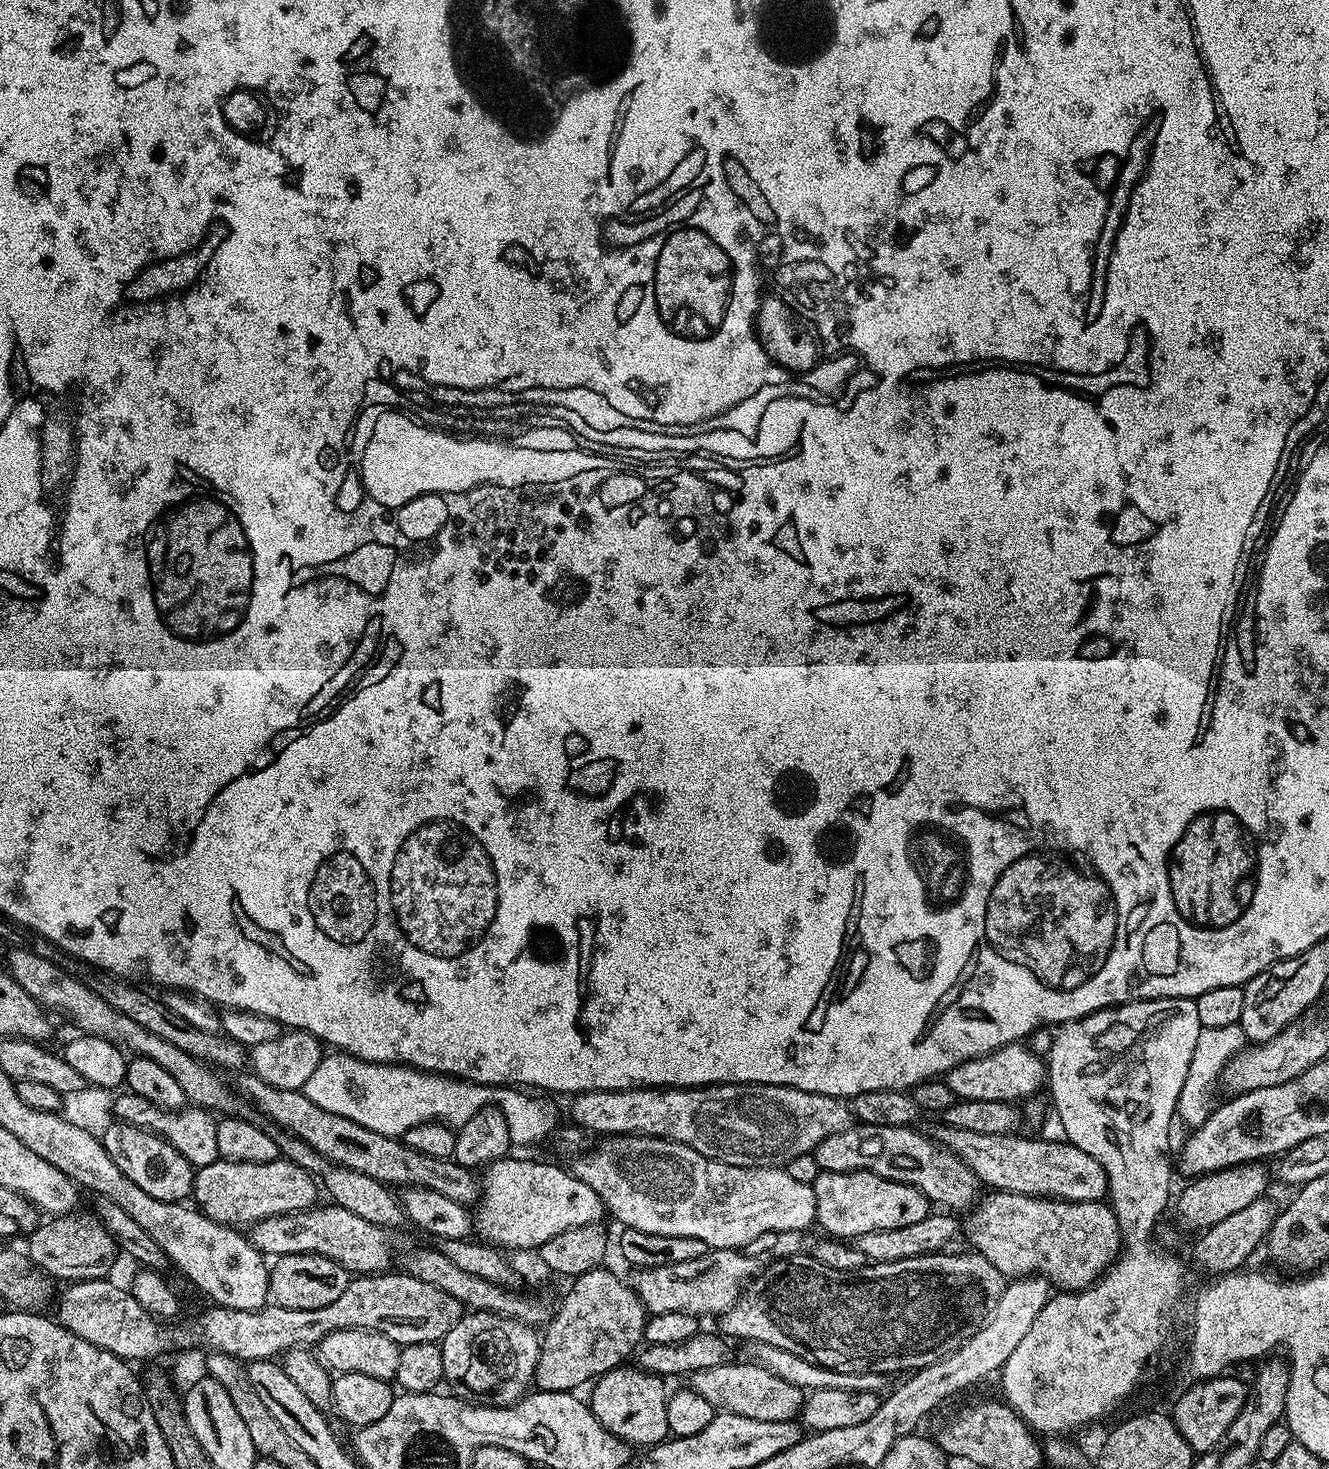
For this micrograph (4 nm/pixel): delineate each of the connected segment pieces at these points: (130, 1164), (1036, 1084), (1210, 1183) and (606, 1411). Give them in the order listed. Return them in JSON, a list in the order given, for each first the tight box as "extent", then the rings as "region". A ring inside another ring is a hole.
[{"extent":[102,1122,194,1204],"region":[[[112,1122],[105,1132],[102,1132],[104,1149],[110,1158],[114,1158],[114,1166],[134,1182],[141,1190],[146,1190],[150,1198],[158,1198],[158,1202],[179,1204],[187,1201],[192,1194],[194,1169],[170,1142],[166,1142],[158,1134],[148,1132],[133,1124]]]},{"extent":[946,1043,1046,1102],"region":[[[1027,1043],[1008,1044],[996,1052],[962,1062],[946,1073],[950,1090],[954,1090],[957,1101],[974,1102],[1023,1102],[1035,1097],[1045,1087],[1046,1064],[1032,1051]]]},{"extent":[1176,1162,1270,1232],"region":[[[1260,1162],[1240,1164],[1237,1168],[1224,1168],[1221,1172],[1212,1172],[1209,1176],[1197,1176],[1180,1192],[1176,1200],[1176,1220],[1184,1228],[1193,1232],[1214,1226],[1222,1222],[1230,1214],[1238,1214],[1238,1210],[1250,1206],[1250,1202],[1261,1199],[1268,1188],[1270,1172]]]},{"extent":[590,1366,670,1446],"region":[[[621,1366],[610,1370],[605,1376],[599,1377],[592,1385],[590,1407],[592,1413],[618,1438],[622,1438],[633,1446],[651,1446],[661,1444],[669,1439],[666,1406],[670,1395],[664,1389],[665,1377],[646,1372],[639,1366]]]}]

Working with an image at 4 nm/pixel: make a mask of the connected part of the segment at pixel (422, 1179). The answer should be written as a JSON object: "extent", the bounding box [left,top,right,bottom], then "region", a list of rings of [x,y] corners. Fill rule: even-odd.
{"extent":[238,1074,482,1206],"region":[[[254,1074],[247,1075],[241,1078],[238,1088],[251,1101],[255,1111],[260,1116],[273,1120],[272,1124],[277,1129],[292,1132],[333,1163],[369,1175],[387,1186],[404,1184],[403,1186],[434,1190],[465,1206],[475,1205],[479,1201],[482,1184],[477,1173],[462,1166],[454,1158],[434,1158],[430,1154],[422,1154],[422,1150],[414,1150],[403,1139],[366,1130],[366,1126],[358,1126],[358,1122],[342,1118],[342,1114],[330,1114],[330,1110],[314,1106],[314,1102],[306,1098],[303,1090],[278,1090],[262,1082]]]}

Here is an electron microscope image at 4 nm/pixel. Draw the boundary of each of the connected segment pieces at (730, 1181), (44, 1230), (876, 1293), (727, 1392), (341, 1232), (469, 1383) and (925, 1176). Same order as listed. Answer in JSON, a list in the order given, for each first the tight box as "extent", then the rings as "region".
[{"extent":[570,1134,816,1250],"region":[[[617,1134],[601,1141],[593,1152],[580,1154],[585,1156],[570,1164],[570,1171],[602,1198],[610,1216],[621,1220],[624,1228],[642,1230],[646,1234],[666,1234],[672,1238],[698,1238],[700,1242],[706,1242],[709,1249],[744,1250],[750,1242],[754,1242],[754,1238],[758,1238],[758,1234],[782,1230],[804,1232],[816,1224],[816,1199],[811,1184],[790,1178],[783,1167],[730,1166],[726,1162],[706,1158],[706,1154],[698,1154],[698,1150],[685,1144],[653,1136]]]},{"extent":[26,1210,117,1281],"region":[[[77,1210],[66,1216],[58,1216],[41,1223],[29,1231],[26,1251],[32,1263],[53,1281],[103,1280],[116,1264],[117,1242],[106,1226],[91,1211]]]},{"extent":[719,1254,1006,1376],"region":[[[810,1254],[798,1256],[785,1256],[771,1261],[768,1273],[757,1275],[756,1279],[745,1288],[743,1294],[738,1298],[738,1302],[729,1312],[725,1312],[719,1317],[719,1331],[725,1337],[733,1338],[737,1336],[740,1340],[752,1340],[756,1344],[769,1344],[778,1346],[778,1350],[790,1350],[790,1354],[798,1354],[798,1358],[806,1358],[823,1368],[838,1370],[842,1374],[854,1374],[861,1376],[867,1372],[878,1372],[889,1374],[888,1372],[904,1372],[900,1374],[911,1374],[917,1368],[925,1368],[950,1354],[954,1354],[962,1345],[967,1342],[977,1330],[984,1325],[988,1315],[998,1306],[998,1298],[1002,1298],[1006,1277],[1000,1273],[998,1266],[994,1266],[985,1256],[971,1254],[972,1256],[948,1256],[949,1254],[929,1254],[927,1256],[915,1256],[905,1260],[895,1260],[885,1264],[869,1263],[860,1269],[859,1272],[843,1272],[834,1270],[834,1266],[826,1266],[818,1262]]]},{"extent":[688,1361,805,1422],"region":[[[753,1361],[749,1362],[729,1362],[710,1367],[709,1370],[696,1371],[689,1375],[688,1386],[702,1398],[714,1405],[717,1410],[734,1414],[742,1414],[746,1418],[755,1418],[762,1422],[782,1422],[797,1419],[799,1412],[803,1408],[805,1393],[803,1389],[785,1382],[777,1375],[771,1375],[768,1370]]]},{"extent":[250,1202,393,1274],"region":[[[328,1202],[326,1204],[325,1208],[313,1206],[303,1208],[301,1212],[287,1212],[286,1214],[278,1214],[274,1218],[259,1220],[250,1229],[252,1245],[268,1258],[317,1252],[320,1256],[326,1256],[341,1264],[349,1274],[379,1274],[389,1271],[393,1267],[392,1240],[388,1237],[391,1236],[389,1229],[372,1225],[365,1218],[352,1214],[350,1210],[346,1210],[336,1203]]]},{"extent":[439,1311,541,1406],"region":[[[469,1311],[439,1341],[444,1380],[465,1400],[494,1406],[516,1404],[533,1387],[541,1339],[533,1325],[493,1312]]]},{"extent":[814,1122,982,1214],"region":[[[856,1122],[841,1132],[830,1134],[830,1138],[822,1138],[822,1142],[818,1142],[814,1155],[821,1172],[873,1172],[882,1178],[890,1178],[894,1182],[906,1182],[922,1190],[922,1194],[926,1194],[929,1202],[941,1209],[951,1210],[956,1214],[960,1214],[963,1208],[971,1209],[982,1196],[982,1185],[974,1170],[970,1170],[970,1166],[966,1166],[966,1162],[958,1159],[949,1148],[936,1143],[931,1135],[923,1136],[922,1133],[915,1132],[916,1130],[912,1126],[907,1128],[874,1126]]]}]

